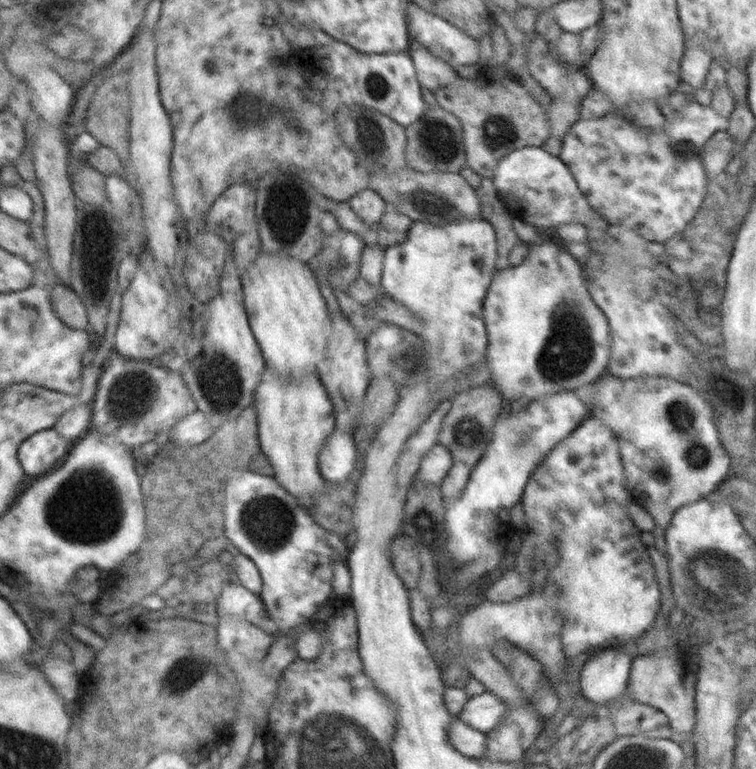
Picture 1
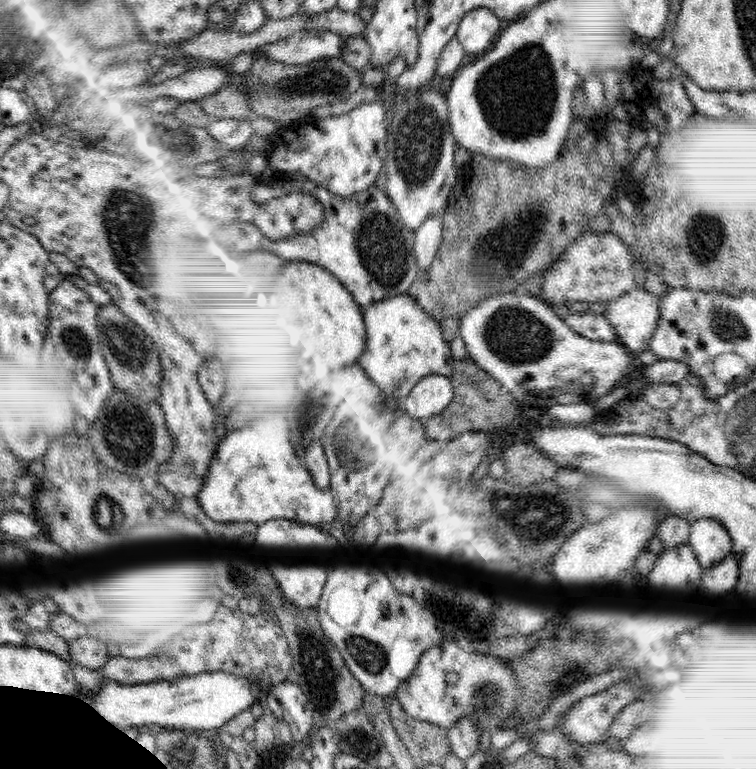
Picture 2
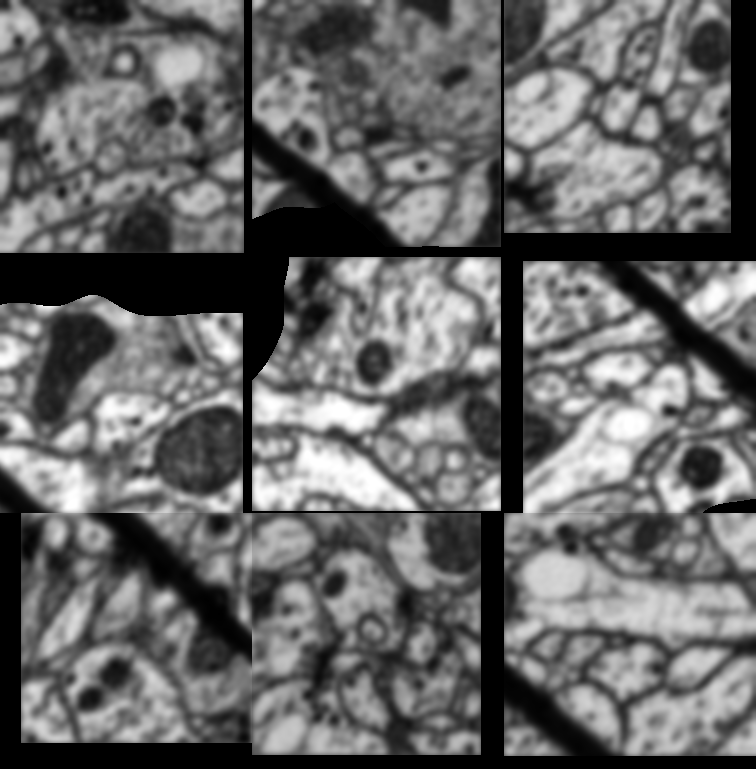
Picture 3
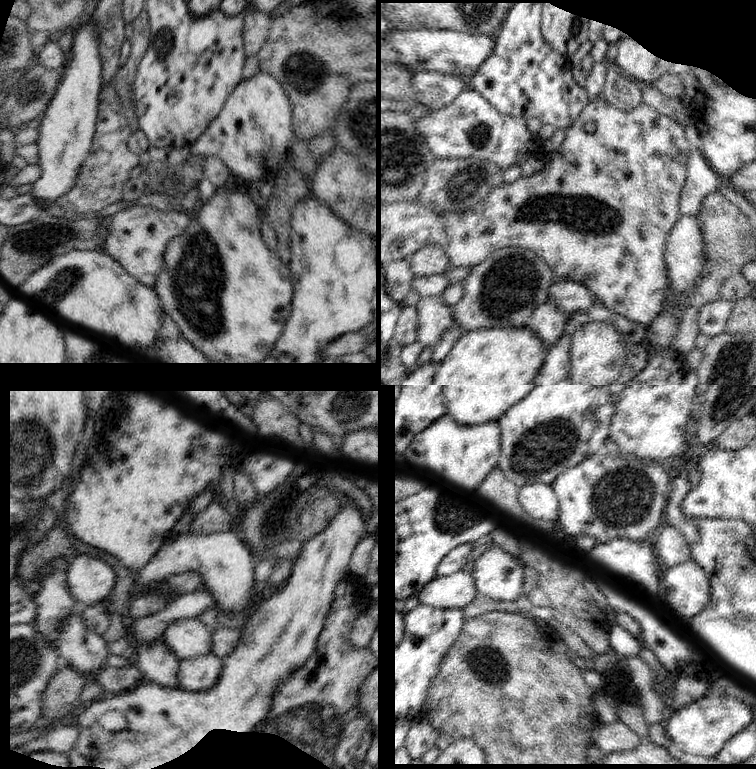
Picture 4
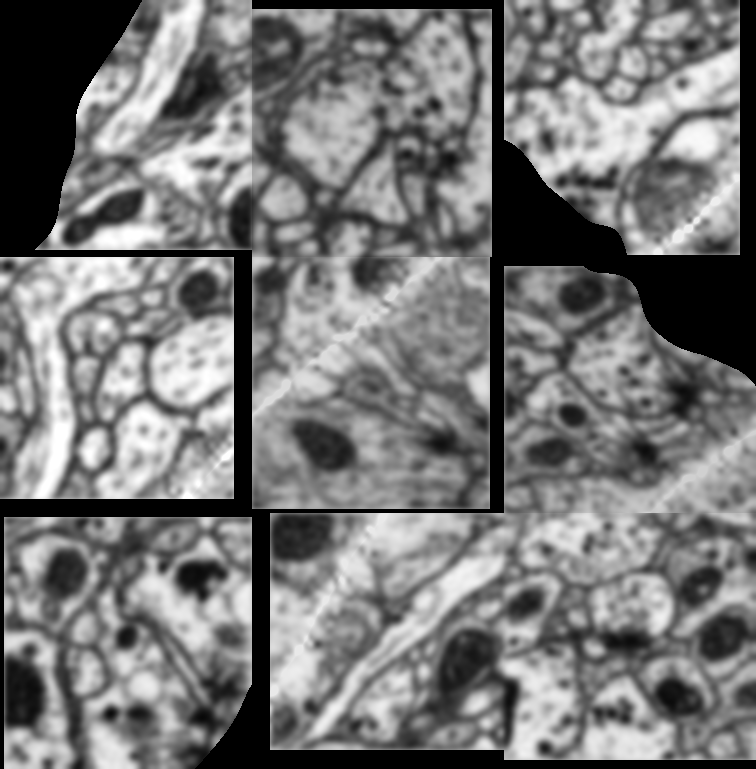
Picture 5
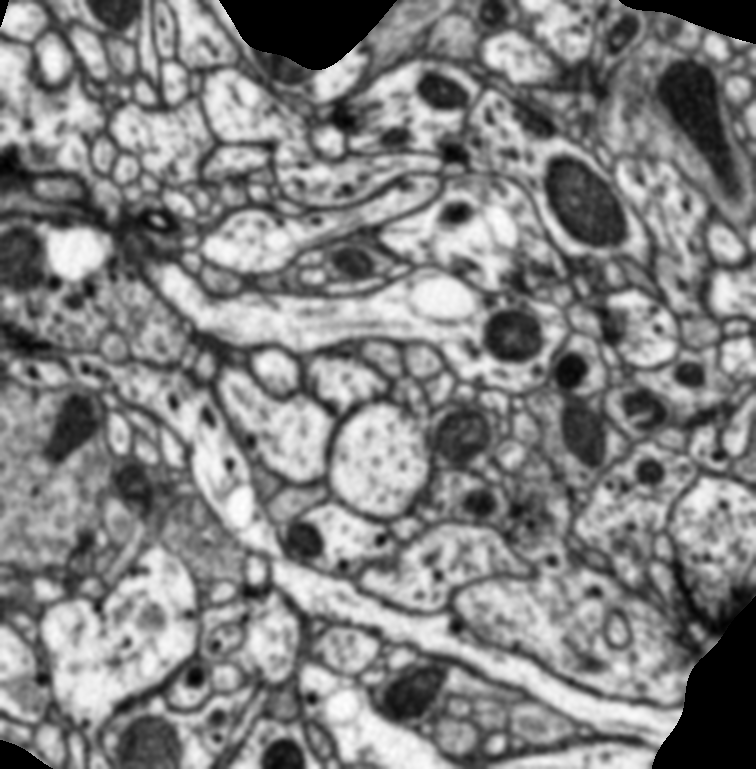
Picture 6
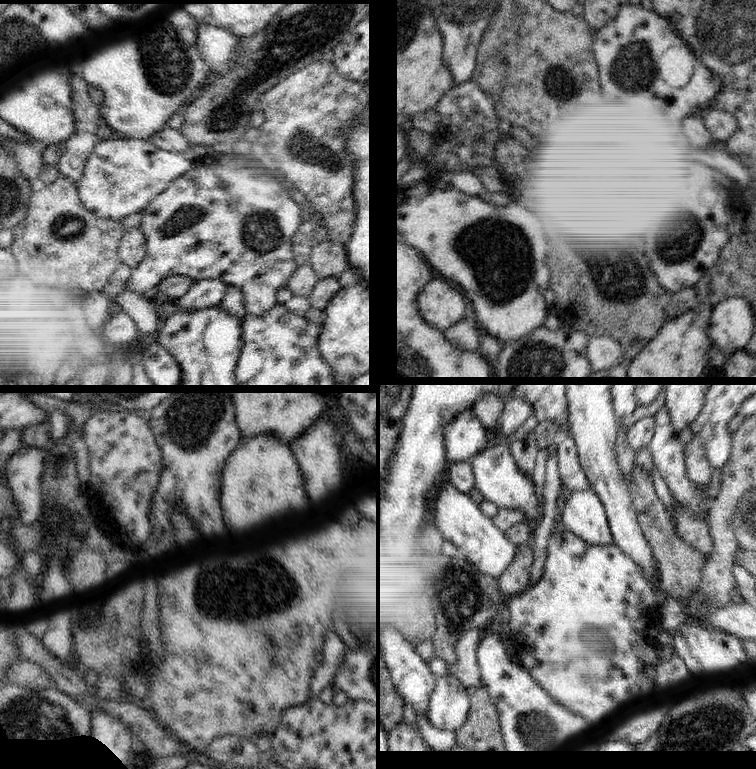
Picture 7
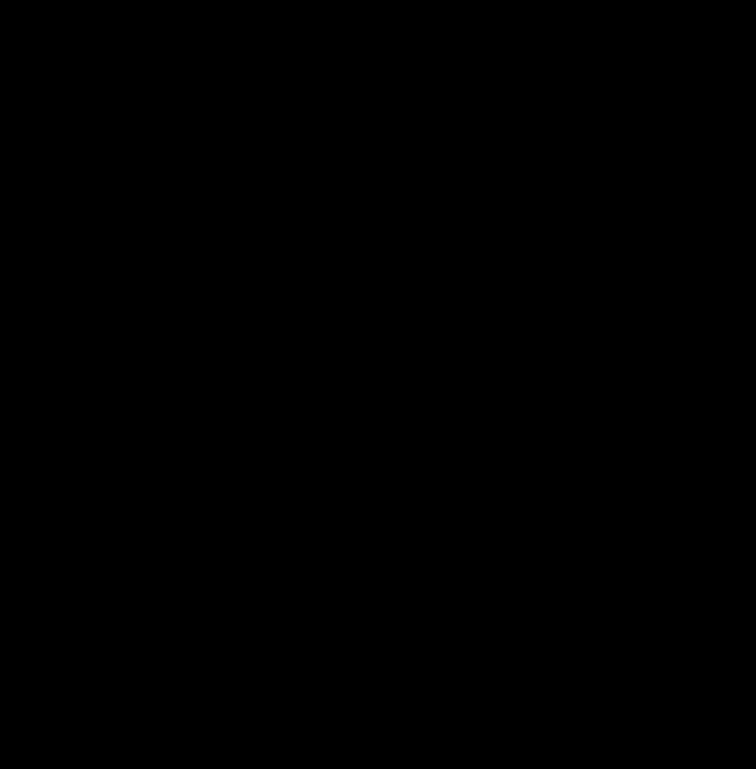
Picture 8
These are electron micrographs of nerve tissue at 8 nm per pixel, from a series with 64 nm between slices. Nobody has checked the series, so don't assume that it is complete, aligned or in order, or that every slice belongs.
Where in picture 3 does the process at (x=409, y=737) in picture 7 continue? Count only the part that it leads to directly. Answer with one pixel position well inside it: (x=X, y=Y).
(x=579, y=649)

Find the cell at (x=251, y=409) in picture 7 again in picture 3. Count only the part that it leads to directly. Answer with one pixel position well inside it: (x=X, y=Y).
(x=658, y=726)

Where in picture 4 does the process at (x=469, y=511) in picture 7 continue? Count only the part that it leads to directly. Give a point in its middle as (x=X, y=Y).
(x=228, y=567)

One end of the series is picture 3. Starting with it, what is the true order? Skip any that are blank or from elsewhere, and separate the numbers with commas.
3, 6, 5, 1, 4, 2, 7

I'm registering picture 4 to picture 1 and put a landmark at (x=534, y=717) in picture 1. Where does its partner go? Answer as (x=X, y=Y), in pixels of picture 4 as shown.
(x=139, y=628)

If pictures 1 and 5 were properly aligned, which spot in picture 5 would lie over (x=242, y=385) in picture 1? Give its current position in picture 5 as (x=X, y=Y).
(x=211, y=433)

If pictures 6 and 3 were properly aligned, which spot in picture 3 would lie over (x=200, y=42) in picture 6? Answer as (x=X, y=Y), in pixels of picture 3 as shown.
(x=601, y=51)

